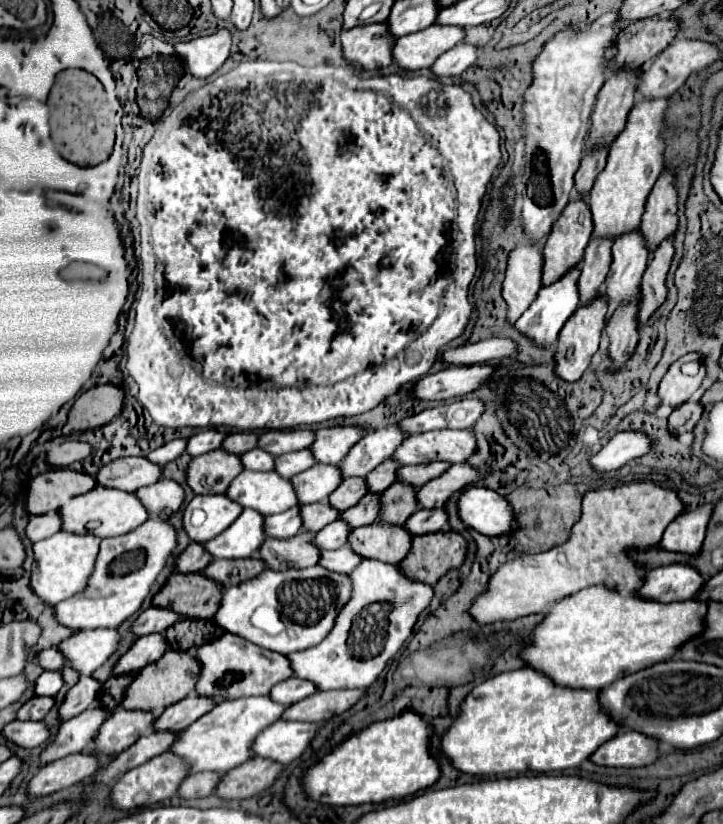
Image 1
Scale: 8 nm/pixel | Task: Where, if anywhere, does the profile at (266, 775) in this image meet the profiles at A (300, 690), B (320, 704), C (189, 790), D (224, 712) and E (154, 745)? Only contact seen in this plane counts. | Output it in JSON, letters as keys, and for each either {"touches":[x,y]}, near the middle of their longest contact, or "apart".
{"A":"apart","B":"apart","C":{"touches":[217,783]},"D":{"touches":[239,765]},"E":"apart"}

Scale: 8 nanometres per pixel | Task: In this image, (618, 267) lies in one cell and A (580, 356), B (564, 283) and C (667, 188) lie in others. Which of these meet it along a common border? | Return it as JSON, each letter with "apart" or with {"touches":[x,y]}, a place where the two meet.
{"A":{"touches":[607,302]},"B":"apart","C":{"touches":[644,239]}}

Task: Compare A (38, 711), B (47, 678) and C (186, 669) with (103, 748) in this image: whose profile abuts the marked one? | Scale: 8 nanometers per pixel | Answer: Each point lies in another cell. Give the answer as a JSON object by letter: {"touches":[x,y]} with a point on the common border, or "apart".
{"A":"apart","B":"apart","C":{"touches":[138,709]}}

